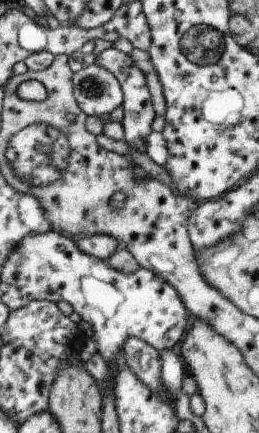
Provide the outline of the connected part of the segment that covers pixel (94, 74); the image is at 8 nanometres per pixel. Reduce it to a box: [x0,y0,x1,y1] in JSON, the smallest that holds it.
[72,63,122,117]

